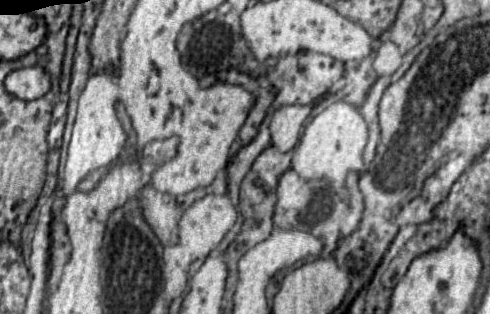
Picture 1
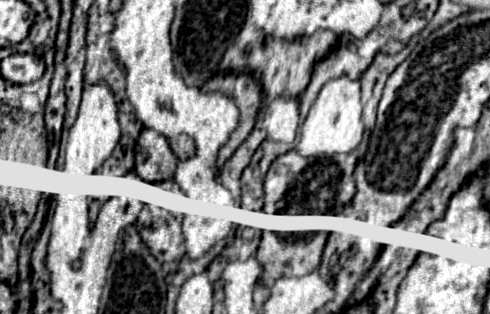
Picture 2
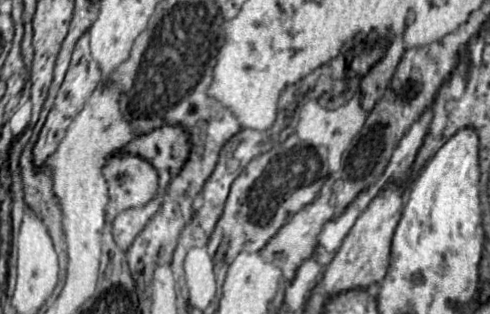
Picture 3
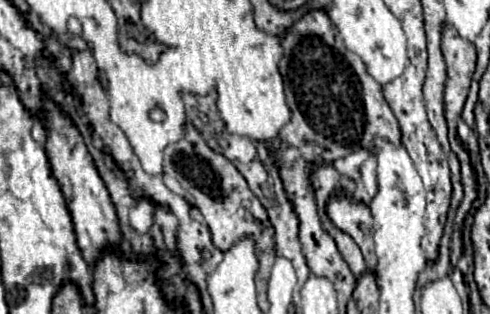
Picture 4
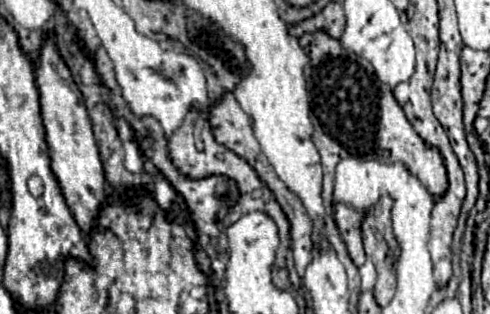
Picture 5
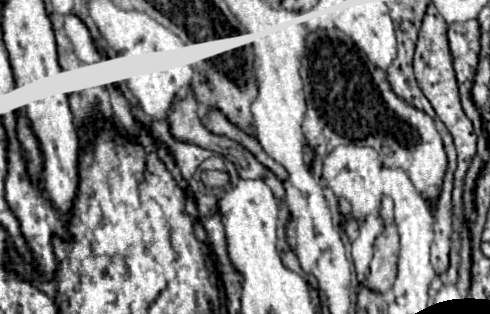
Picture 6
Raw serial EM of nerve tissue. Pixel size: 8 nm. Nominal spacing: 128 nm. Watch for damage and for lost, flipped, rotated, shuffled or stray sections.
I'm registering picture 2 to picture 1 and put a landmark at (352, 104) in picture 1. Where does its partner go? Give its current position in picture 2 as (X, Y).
(355, 90)

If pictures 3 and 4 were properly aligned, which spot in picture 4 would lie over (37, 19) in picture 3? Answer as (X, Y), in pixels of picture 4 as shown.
(467, 46)

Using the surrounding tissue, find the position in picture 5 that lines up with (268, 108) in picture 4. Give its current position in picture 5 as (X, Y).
(277, 104)

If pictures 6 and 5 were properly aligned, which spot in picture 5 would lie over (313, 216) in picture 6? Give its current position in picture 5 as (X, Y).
(319, 237)

